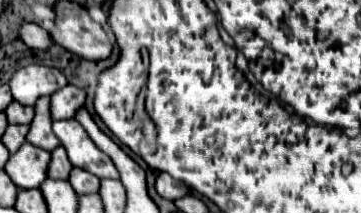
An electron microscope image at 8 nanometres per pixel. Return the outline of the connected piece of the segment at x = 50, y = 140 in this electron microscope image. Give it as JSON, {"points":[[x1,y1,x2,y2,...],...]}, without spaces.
{"points":[[41,97,35,103,35,119,29,125,27,141,45,149,53,151,59,145,59,139,51,131,51,115,49,115,49,97]]}

